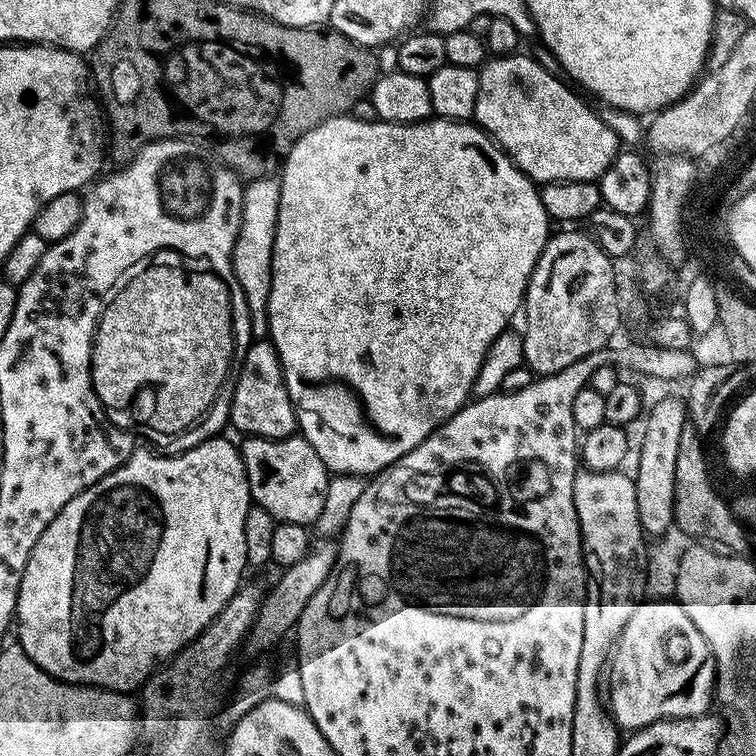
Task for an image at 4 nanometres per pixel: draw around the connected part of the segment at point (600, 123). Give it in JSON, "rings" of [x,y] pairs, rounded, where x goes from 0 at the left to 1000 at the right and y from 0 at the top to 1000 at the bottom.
{"rings":[[[679,71],[676,74],[651,74],[642,79],[640,86],[635,89],[635,107],[632,108],[632,135],[627,140],[627,159],[634,168],[639,169],[673,206],[677,208],[677,216],[698,234],[700,238],[710,245],[731,243],[739,238],[780,238],[784,241],[792,239],[794,231],[806,222],[812,214],[816,201],[821,200],[823,189],[819,181],[815,180],[812,172],[807,167],[802,167],[802,161],[794,151],[783,149],[765,128],[763,123],[741,101],[724,97],[722,93],[705,78],[702,73],[688,74],[689,71]]]}

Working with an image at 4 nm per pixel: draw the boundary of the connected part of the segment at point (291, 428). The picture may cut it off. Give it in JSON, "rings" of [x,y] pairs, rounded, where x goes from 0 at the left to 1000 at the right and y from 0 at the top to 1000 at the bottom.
{"rings":[[[358,448],[329,454],[327,468],[316,478],[312,515],[307,519],[304,561],[323,571],[324,578],[345,577],[353,582],[372,582],[393,570],[392,538],[376,509],[370,471]]]}

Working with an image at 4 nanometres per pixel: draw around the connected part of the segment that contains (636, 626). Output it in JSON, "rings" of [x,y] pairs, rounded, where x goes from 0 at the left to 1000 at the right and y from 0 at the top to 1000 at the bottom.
{"rings":[[[857,791],[847,798],[802,880],[802,935],[815,962],[835,971],[872,952],[930,947],[940,938],[937,935],[943,935],[946,914],[947,872],[934,844],[929,844],[927,835],[913,823],[913,812],[889,791]]]}

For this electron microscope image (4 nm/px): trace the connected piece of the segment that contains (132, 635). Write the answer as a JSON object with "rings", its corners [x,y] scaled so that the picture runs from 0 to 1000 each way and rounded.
{"rings":[[[296,579],[270,582],[262,590],[237,601],[208,601],[201,595],[176,597],[163,614],[124,638],[124,643],[93,659],[93,664],[82,669],[77,685],[71,685],[71,690],[66,690],[66,696],[56,701],[56,712],[50,712],[29,759],[19,816],[19,836],[26,840],[24,854],[56,888],[87,905],[173,917],[173,910],[184,911],[208,881],[226,873],[246,853],[261,847],[304,796],[304,791],[320,775],[323,757],[328,751],[323,692],[335,665],[316,591],[291,581]]]}

